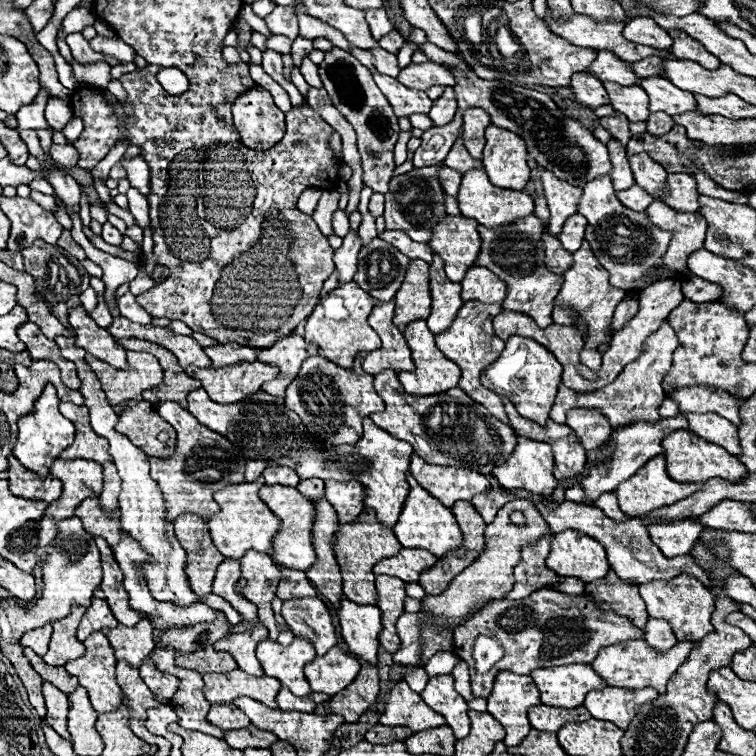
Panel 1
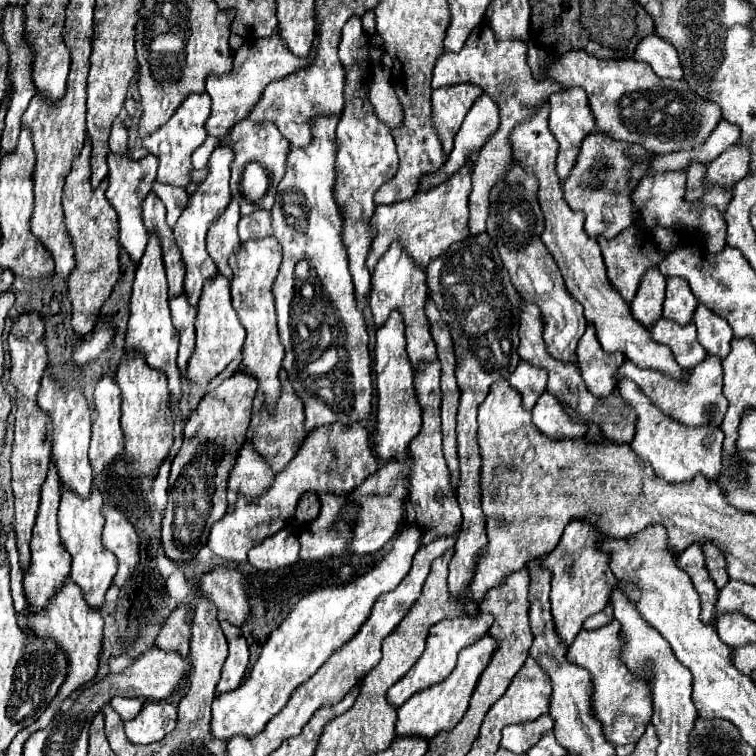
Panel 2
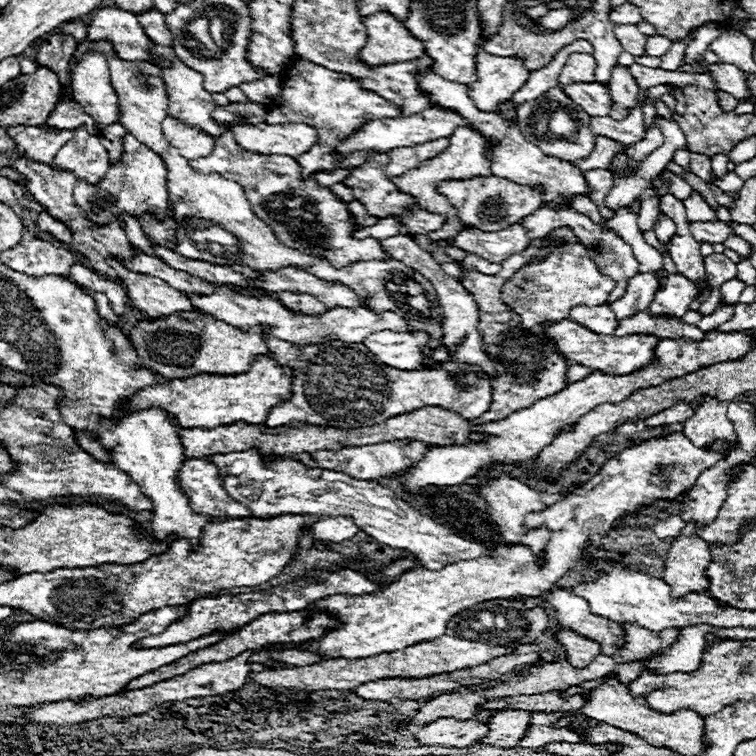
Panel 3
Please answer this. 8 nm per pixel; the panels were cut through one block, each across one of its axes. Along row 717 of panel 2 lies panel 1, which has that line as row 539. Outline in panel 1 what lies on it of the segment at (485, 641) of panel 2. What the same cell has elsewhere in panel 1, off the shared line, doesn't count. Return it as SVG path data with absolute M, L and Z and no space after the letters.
M410 472L406 476L408 476L408 484L410 484L410 498L406 500L406 510L402 510L398 526L394 526L394 534L396 534L398 542L404 548L428 550L436 558L444 558L448 552L458 550L462 544L462 532L458 528L458 522L452 514L452 510L446 510L446 506L442 506L442 502L430 498L430 494L426 494L426 490L422 490L422 486L418 486L418 482L414 482L414 478L410 478Z

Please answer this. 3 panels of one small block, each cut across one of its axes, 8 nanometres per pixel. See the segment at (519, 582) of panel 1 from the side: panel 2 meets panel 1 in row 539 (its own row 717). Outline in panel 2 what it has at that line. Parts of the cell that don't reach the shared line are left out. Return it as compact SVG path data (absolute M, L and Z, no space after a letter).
M544 714L532 722L506 726L502 730L500 745L516 754L525 753L553 727L554 721L549 714Z

